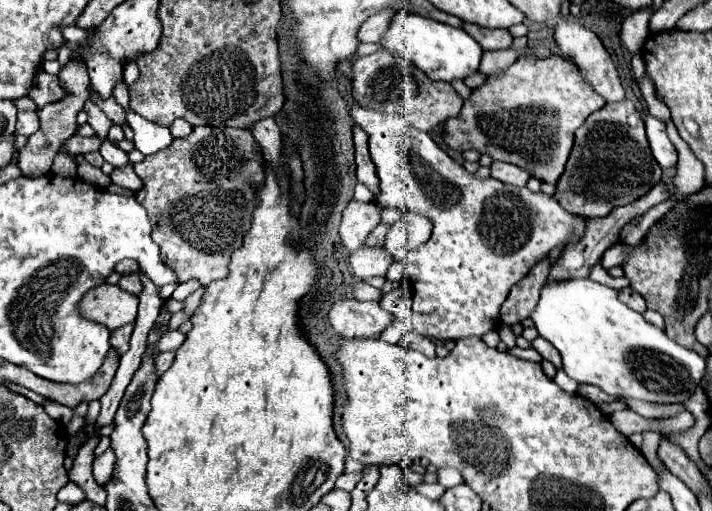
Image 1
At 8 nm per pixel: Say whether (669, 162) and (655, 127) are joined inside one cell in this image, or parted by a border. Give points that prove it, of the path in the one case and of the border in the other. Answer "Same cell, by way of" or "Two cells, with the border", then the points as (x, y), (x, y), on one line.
Same cell, by way of (661, 154)

